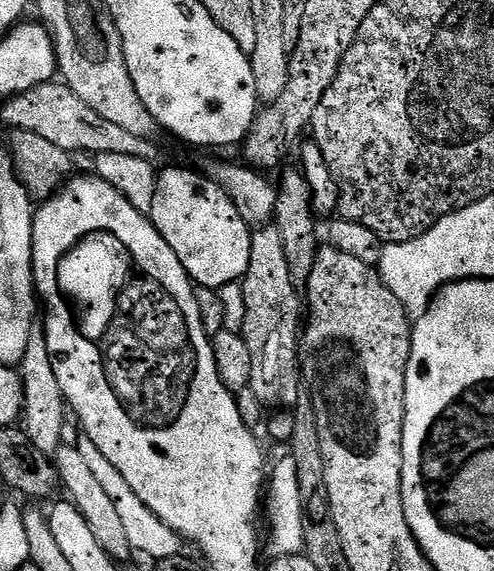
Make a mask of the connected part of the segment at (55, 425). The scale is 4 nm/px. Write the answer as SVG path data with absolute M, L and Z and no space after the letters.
M35 328L32 336L28 336L28 352L24 352L24 356L22 357L20 373L25 392L25 402L22 404L22 416L20 419L21 425L26 425L23 426L24 433L28 436L28 440L32 440L32 444L36 444L36 448L40 452L53 456L64 444L62 433L66 430L68 407L64 392L60 392L60 380L56 380L56 371L52 368L52 356L48 352L48 340L46 339L45 329Z

